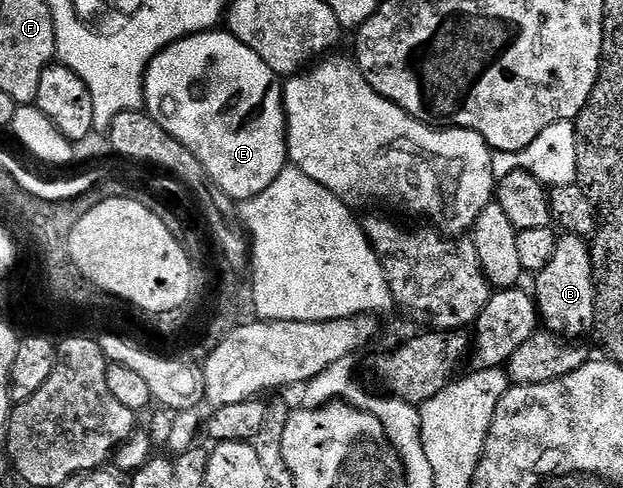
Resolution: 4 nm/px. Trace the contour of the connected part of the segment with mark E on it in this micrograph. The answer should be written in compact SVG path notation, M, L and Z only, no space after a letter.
M216 28L205 30L202 34L190 34L188 38L182 38L180 42L175 42L172 46L166 46L160 50L158 56L151 59L151 65L147 68L143 80L143 97L145 110L151 118L165 132L169 132L170 136L175 137L185 148L193 152L197 160L204 166L206 177L212 183L215 181L215 186L221 193L236 198L236 203L242 204L248 202L250 198L257 197L261 192L265 192L265 188L269 188L269 184L273 184L273 180L277 180L279 174L284 173L289 159L286 146L286 118L283 115L283 88L280 79L273 72L273 68L269 68L269 64L265 64L265 60L261 60L261 56L253 52L253 48L241 44L241 40L228 34L226 29Z

